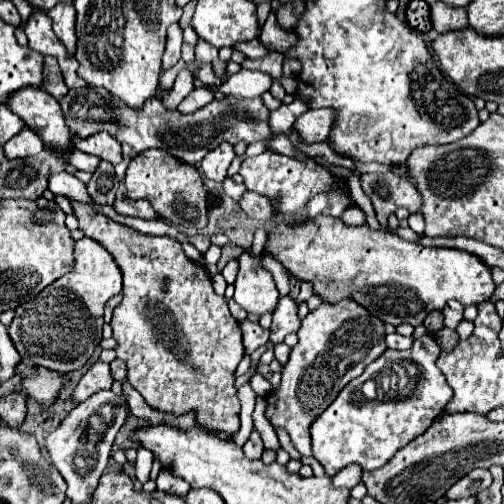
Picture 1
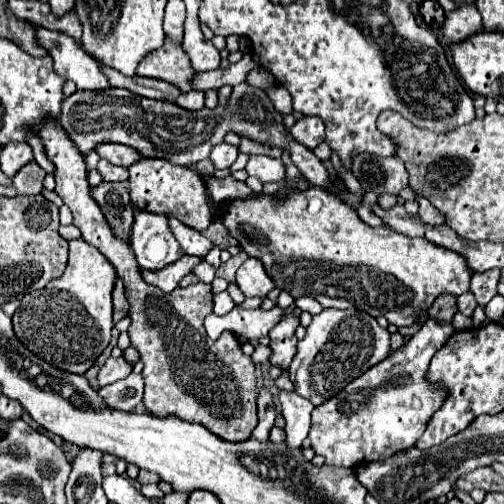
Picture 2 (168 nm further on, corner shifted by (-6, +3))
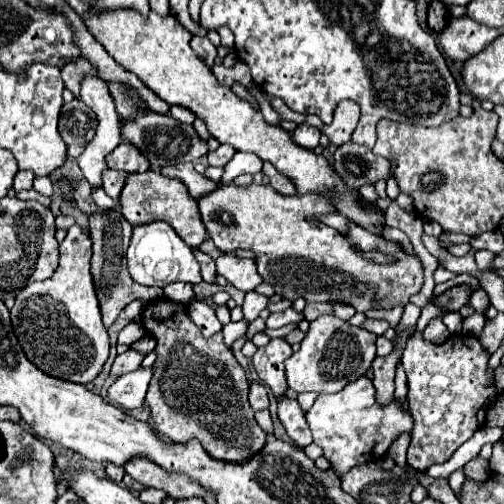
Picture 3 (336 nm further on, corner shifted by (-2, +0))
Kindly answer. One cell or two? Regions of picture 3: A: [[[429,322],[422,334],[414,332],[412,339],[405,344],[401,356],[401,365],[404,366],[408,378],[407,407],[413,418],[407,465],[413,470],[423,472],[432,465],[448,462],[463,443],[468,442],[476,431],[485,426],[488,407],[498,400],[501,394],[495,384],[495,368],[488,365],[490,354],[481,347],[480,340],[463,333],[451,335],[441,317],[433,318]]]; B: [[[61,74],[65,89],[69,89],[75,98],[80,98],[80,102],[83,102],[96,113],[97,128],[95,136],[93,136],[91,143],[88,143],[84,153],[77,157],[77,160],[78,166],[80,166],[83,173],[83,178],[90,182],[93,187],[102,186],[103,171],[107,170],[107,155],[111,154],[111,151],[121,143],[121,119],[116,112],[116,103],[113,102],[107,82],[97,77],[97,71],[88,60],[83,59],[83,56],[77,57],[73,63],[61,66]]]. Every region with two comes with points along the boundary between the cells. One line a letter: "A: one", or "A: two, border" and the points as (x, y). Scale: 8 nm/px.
A: two, border (422, 334), (425, 340), (433, 343), (441, 343), (451, 335)
B: two, border (96, 74), (84, 73), (81, 76), (79, 97)

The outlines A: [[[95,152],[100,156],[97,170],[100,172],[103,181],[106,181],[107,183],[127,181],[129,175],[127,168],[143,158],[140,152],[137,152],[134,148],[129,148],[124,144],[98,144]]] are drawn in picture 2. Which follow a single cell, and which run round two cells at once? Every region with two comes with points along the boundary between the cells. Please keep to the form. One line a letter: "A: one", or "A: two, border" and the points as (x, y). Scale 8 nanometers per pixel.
A: two, border (100, 159), (104, 157), (113, 164), (122, 165), (126, 168)

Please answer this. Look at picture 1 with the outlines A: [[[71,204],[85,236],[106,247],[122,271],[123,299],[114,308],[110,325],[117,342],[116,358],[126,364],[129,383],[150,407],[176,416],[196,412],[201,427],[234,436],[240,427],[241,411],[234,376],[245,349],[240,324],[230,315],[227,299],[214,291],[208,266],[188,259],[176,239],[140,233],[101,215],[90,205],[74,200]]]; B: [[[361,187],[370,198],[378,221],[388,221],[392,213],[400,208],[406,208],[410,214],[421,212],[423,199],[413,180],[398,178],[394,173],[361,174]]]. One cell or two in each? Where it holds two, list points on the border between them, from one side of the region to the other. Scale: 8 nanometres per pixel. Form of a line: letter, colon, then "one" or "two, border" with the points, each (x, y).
A: one
B: one

